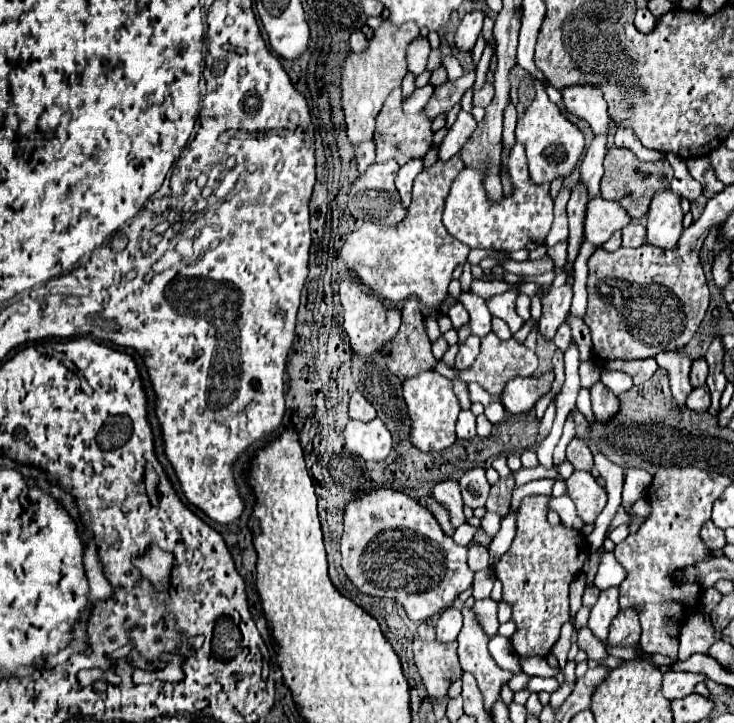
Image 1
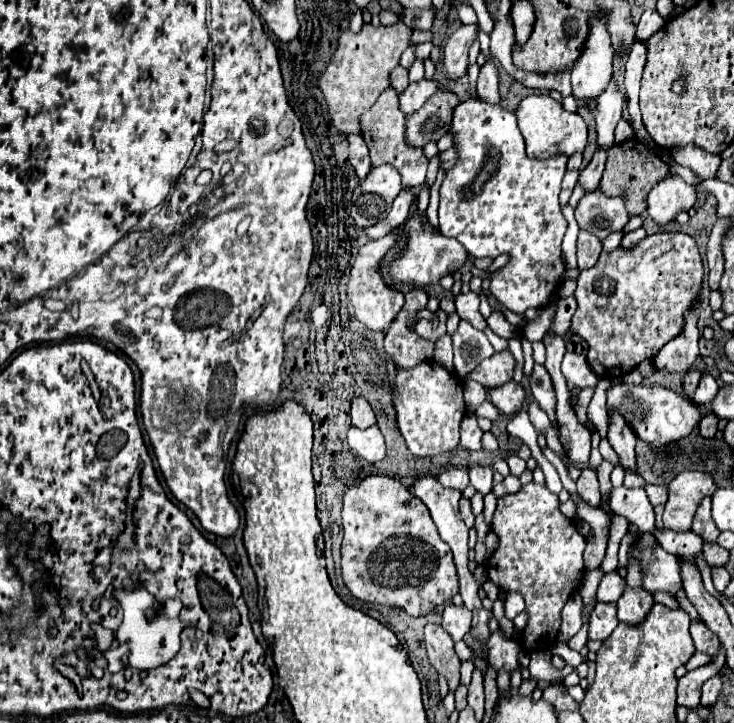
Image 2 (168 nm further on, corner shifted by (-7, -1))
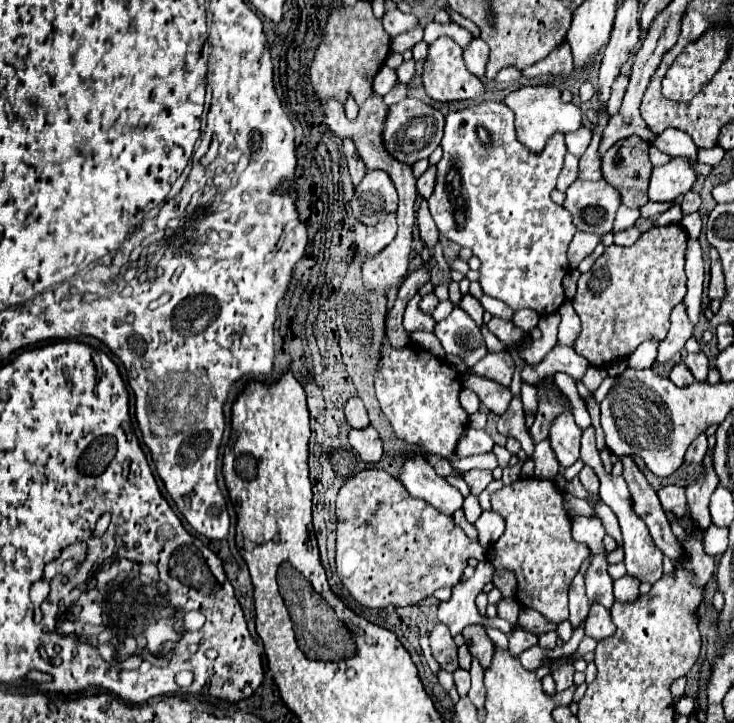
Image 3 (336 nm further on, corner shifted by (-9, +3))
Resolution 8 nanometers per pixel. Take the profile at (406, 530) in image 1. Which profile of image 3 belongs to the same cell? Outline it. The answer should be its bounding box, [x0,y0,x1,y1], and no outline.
[337,468,486,608]

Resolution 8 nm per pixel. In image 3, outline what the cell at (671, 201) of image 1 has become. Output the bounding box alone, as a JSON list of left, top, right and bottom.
[649,158,697,202]

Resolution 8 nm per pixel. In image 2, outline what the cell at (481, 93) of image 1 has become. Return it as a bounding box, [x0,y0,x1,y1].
[477,60,501,104]

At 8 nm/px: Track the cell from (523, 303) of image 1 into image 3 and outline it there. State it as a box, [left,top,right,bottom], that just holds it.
[427,102,577,316]

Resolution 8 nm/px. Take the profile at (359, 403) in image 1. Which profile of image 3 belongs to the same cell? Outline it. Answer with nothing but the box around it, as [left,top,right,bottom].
[345,396,369,428]

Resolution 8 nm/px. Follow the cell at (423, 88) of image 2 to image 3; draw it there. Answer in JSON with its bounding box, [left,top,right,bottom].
[383,84,407,106]

